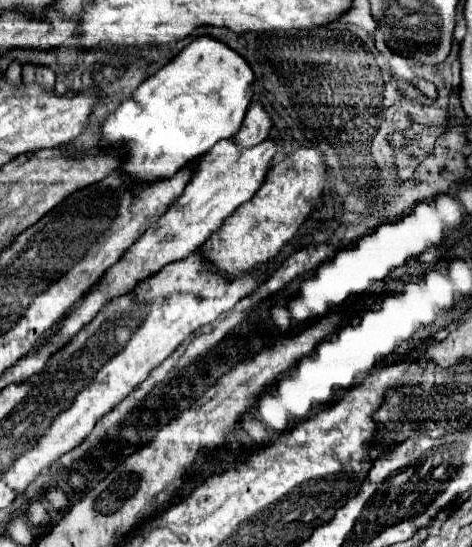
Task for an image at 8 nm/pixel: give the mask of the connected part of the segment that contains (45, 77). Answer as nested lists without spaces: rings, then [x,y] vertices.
[[[37,66],[36,82],[45,88],[53,88],[56,82],[56,76],[52,69],[45,66]]]

